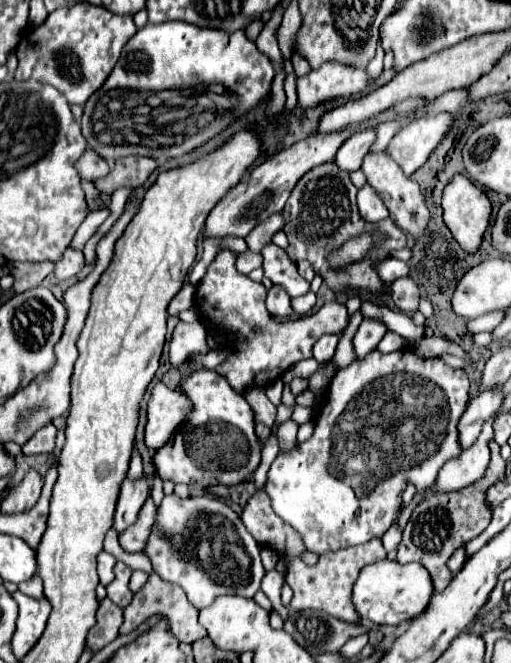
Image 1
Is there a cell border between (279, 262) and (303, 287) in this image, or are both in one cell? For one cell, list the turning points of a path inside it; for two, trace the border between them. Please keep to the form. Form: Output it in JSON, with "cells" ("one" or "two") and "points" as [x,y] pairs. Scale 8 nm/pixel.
{"cells":"one","points":[[276,277]]}

